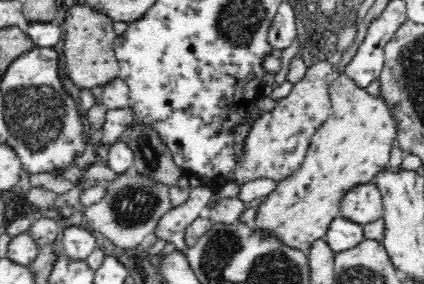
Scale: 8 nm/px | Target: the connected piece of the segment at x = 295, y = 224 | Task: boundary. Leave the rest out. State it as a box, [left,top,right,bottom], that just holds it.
[251,73,395,254]

